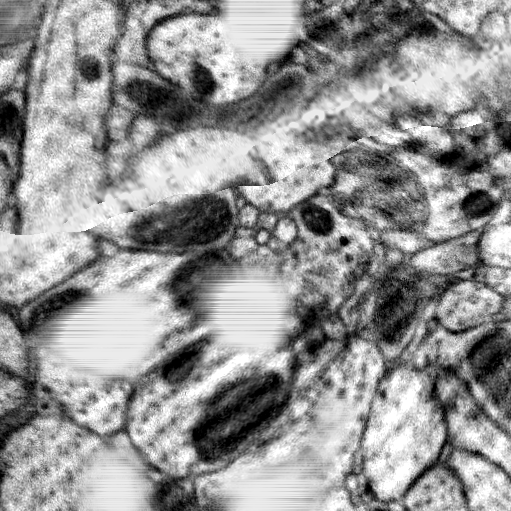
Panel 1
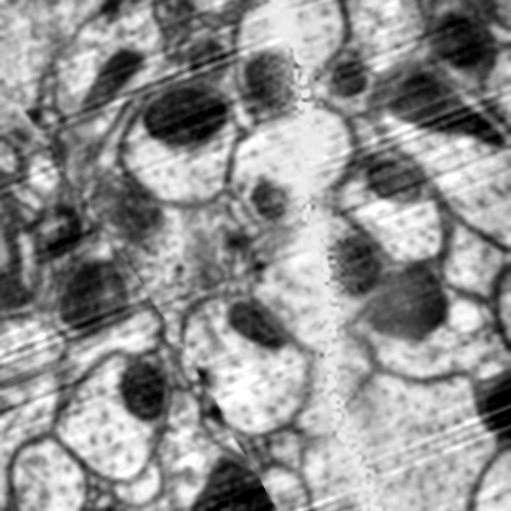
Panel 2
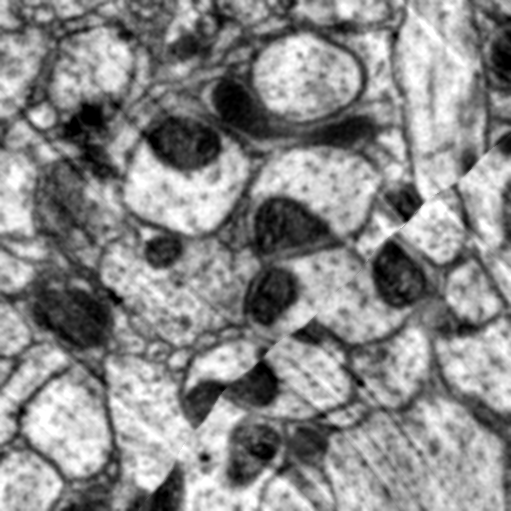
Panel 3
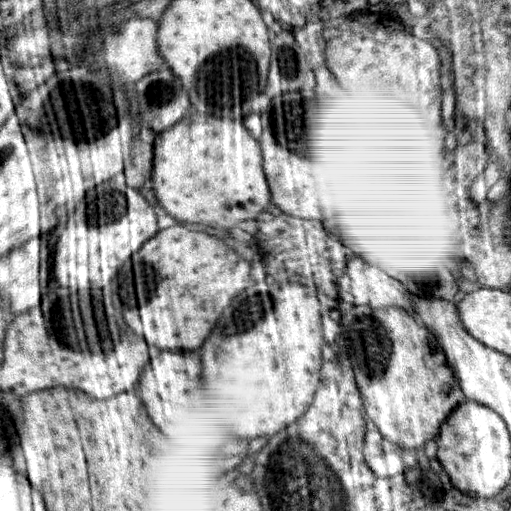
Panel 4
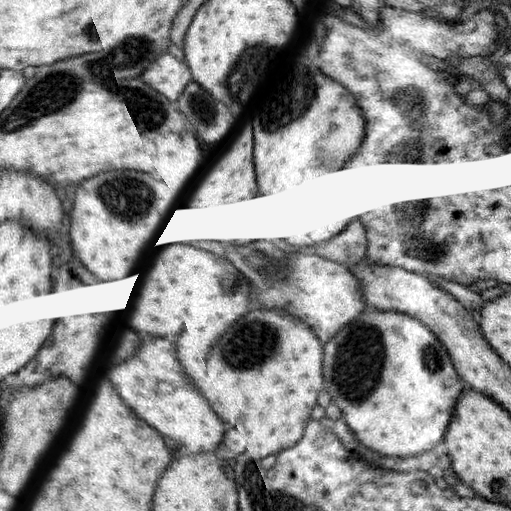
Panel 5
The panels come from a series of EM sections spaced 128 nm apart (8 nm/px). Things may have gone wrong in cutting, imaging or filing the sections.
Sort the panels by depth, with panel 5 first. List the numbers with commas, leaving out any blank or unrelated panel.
5, 4, 2, 3, 1

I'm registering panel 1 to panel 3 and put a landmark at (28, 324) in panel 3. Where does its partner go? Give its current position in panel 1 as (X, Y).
(441, 302)

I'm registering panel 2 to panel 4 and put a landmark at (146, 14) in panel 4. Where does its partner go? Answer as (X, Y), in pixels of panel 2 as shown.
(353, 2)

